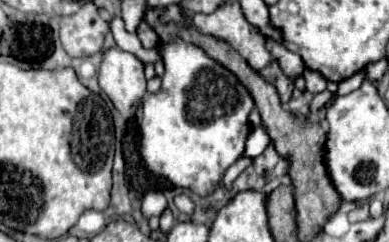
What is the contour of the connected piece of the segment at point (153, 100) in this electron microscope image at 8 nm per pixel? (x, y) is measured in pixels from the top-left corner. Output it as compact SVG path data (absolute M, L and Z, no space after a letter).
M175 39L163 43L161 53L165 63L163 85L141 103L141 159L173 185L207 195L215 191L227 167L243 155L249 135L247 117L255 103L239 79L209 59L203 49Z

